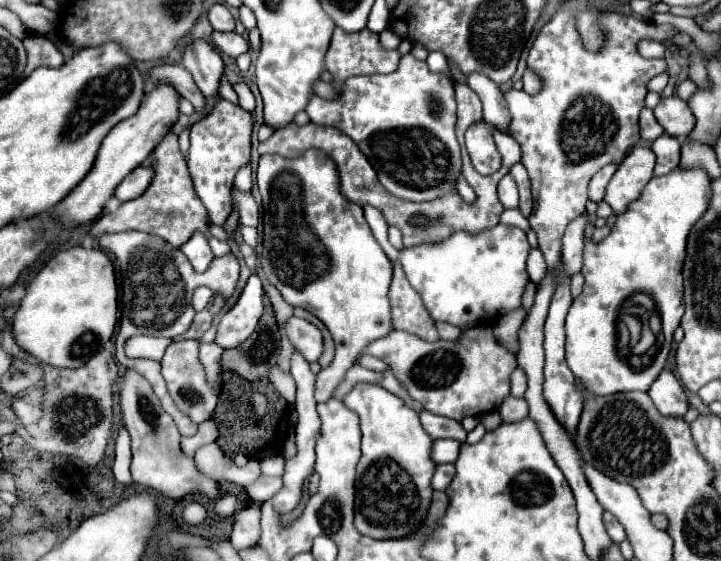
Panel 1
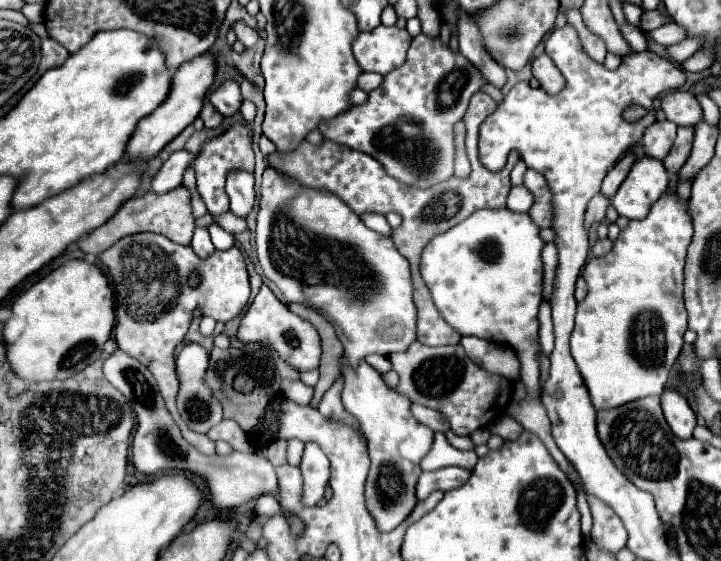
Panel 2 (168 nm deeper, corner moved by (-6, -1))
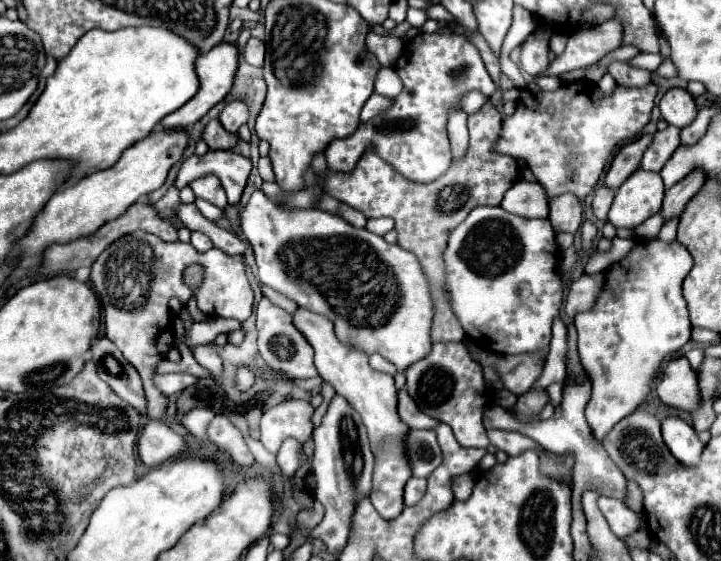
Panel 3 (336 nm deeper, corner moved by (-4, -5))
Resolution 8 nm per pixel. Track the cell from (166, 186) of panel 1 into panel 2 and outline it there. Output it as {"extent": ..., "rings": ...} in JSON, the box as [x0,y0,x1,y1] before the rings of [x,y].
{"extent":[77,186,195,256],"rings":[[[179,186],[173,192],[167,194],[155,194],[155,192],[147,192],[145,196],[139,198],[131,198],[127,204],[123,204],[119,208],[119,212],[101,228],[93,230],[91,234],[87,234],[87,238],[77,242],[77,248],[85,254],[95,254],[99,256],[103,250],[107,250],[111,244],[115,244],[119,238],[129,236],[129,234],[137,234],[137,232],[155,232],[155,234],[163,234],[169,240],[177,242],[177,244],[189,244],[193,230],[195,230],[195,218],[191,214],[191,202],[189,202],[189,190]]]}

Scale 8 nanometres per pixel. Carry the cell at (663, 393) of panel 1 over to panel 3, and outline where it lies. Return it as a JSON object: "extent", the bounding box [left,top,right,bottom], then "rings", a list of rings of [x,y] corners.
{"extent":[661,416,705,466],"rings":[[[667,416],[661,426],[663,426],[665,444],[669,446],[673,456],[681,460],[681,464],[693,466],[701,460],[699,456],[705,446],[699,442],[691,424],[681,420],[679,416]]]}

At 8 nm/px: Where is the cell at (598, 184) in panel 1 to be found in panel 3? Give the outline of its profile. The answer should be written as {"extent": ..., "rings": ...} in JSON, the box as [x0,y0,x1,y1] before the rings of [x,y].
{"extent":[605,134,651,190],"rings":[[[645,134],[641,136],[637,142],[631,142],[631,144],[625,144],[619,154],[613,158],[607,174],[605,174],[605,186],[611,188],[611,190],[617,190],[625,178],[629,178],[637,168],[639,168],[639,162],[641,162],[641,156],[645,152],[645,148],[649,146],[651,142],[651,136]]]}

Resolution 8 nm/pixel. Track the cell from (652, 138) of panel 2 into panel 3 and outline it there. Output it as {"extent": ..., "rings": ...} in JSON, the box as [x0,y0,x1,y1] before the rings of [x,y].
{"extent":[641,126,681,172],"rings":[[[667,126],[663,132],[655,132],[649,148],[643,154],[641,168],[659,172],[665,166],[665,162],[673,156],[673,152],[679,148],[679,132],[681,130],[673,126]]]}

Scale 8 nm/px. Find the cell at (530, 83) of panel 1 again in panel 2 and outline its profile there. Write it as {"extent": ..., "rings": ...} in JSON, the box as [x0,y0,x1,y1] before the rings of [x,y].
{"extent":[531,54,565,92],"rings":[[[547,54],[537,56],[531,64],[533,64],[533,76],[541,82],[543,90],[559,92],[559,88],[563,88],[565,80],[563,80],[559,68],[553,64],[553,60]]]}

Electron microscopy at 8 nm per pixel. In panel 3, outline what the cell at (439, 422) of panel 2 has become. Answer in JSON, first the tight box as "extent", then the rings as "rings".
{"extent":[399,388,439,430],"rings":[[[403,388],[403,390],[399,390],[399,416],[401,416],[401,420],[409,426],[409,428],[423,428],[423,430],[435,430],[437,426],[439,426],[439,422],[435,420],[435,418],[429,418],[429,416],[425,416],[425,412],[421,412],[415,404],[413,404],[413,400],[411,400],[411,396],[407,394],[407,390]]]}

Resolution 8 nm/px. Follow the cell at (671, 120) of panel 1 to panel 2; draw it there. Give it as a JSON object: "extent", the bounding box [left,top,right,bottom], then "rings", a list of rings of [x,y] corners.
{"extent":[661,90,703,126],"rings":[[[673,90],[667,96],[663,96],[661,108],[667,120],[671,120],[677,126],[695,126],[703,120],[697,98],[687,90]]]}

